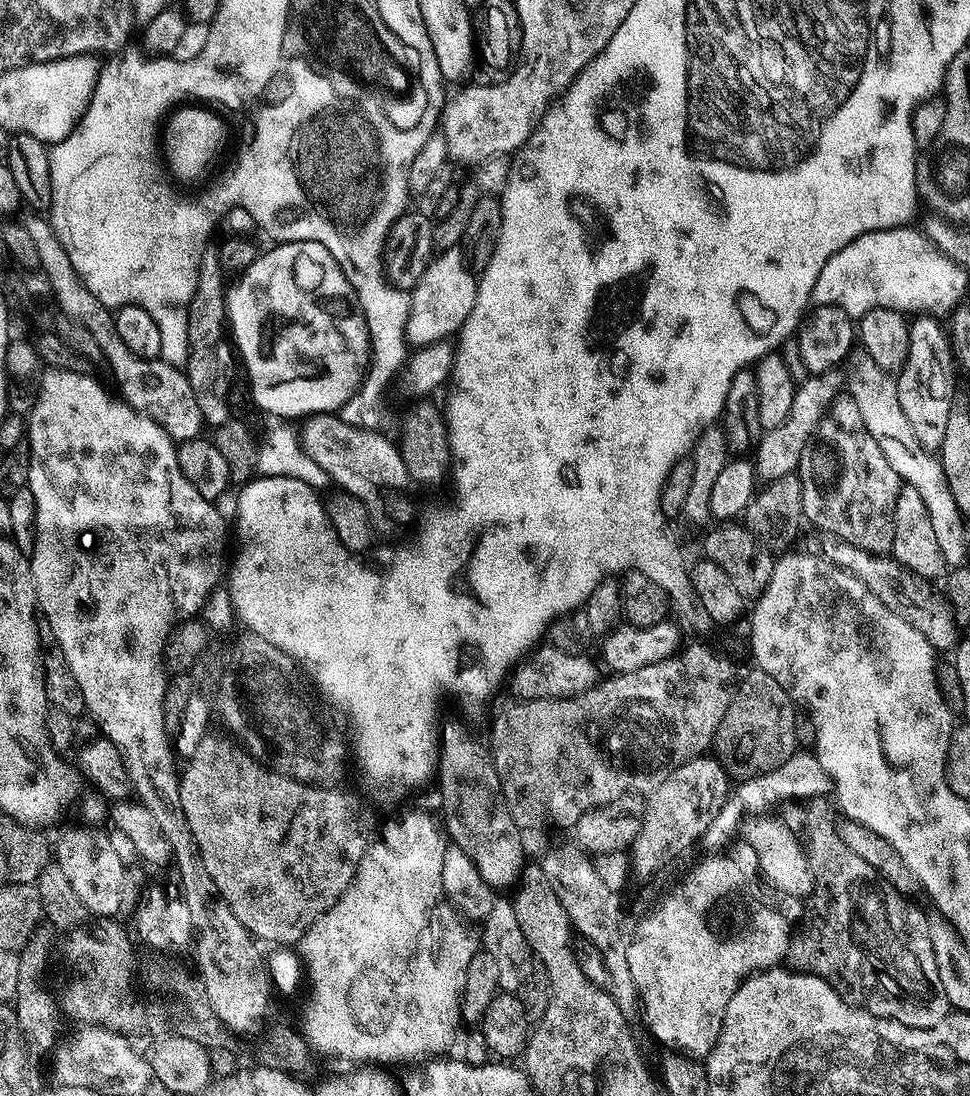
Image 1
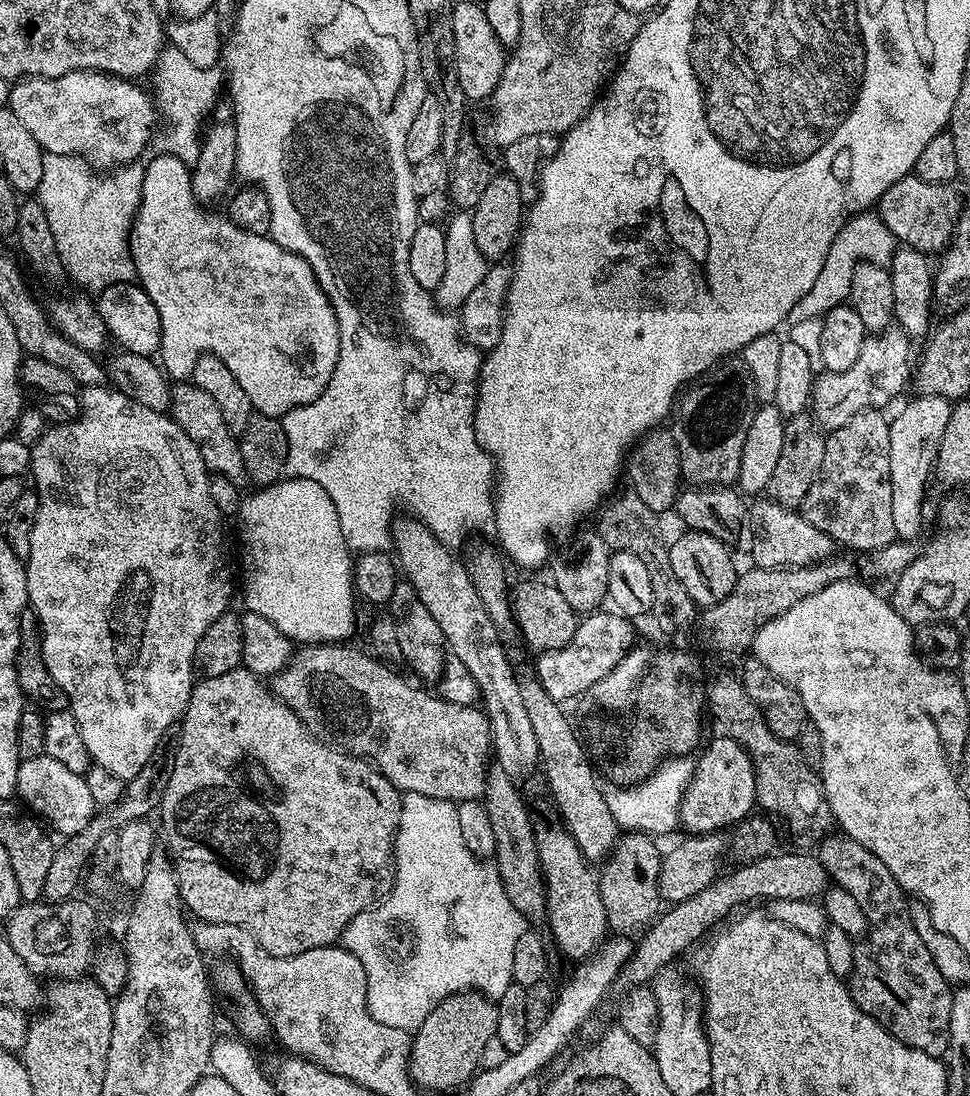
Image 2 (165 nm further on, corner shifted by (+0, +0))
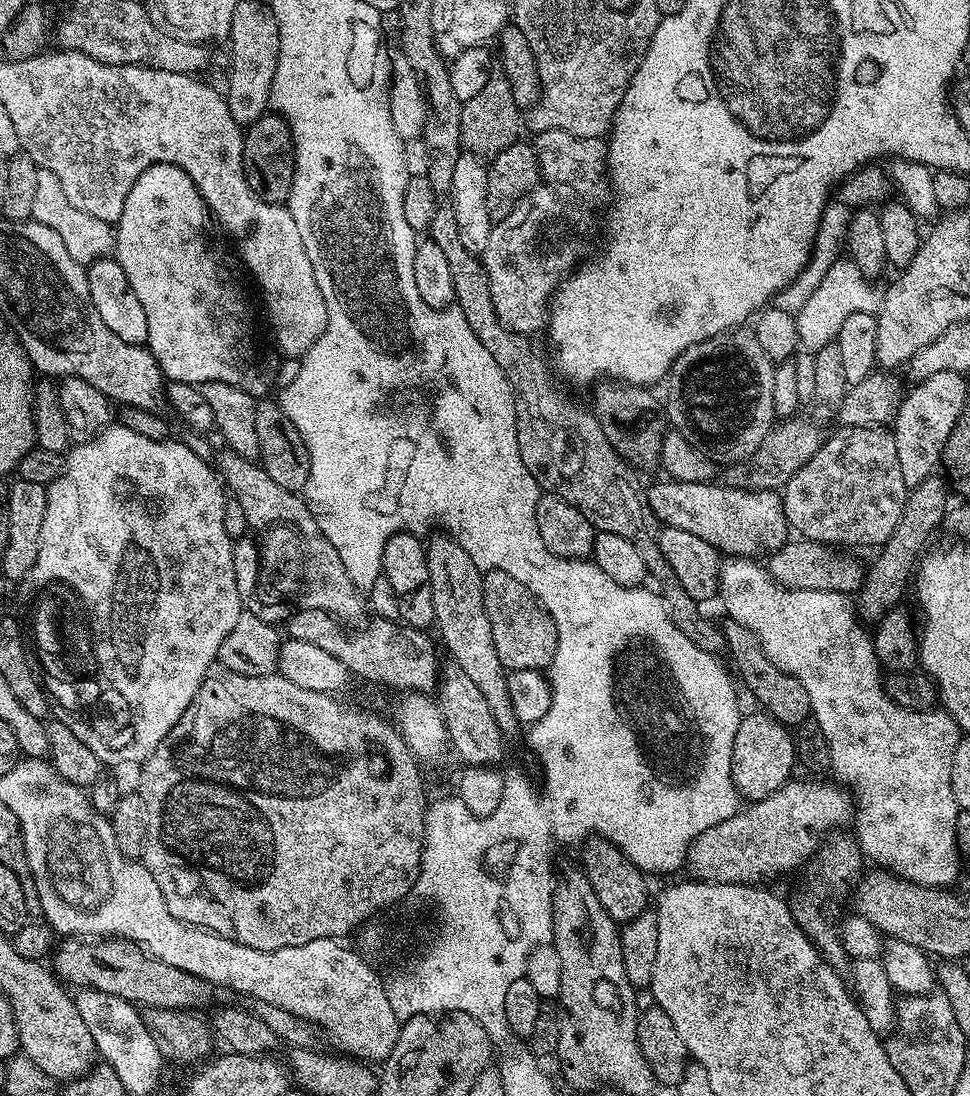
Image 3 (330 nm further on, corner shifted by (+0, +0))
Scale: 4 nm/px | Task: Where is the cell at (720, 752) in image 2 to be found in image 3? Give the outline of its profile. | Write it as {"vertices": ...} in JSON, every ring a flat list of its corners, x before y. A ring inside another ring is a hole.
{"vertices":[[755,710,741,715,738,734,734,738,734,754,732,755,732,781,745,801,761,800,766,794,774,794,783,784,793,779,792,767,797,767,796,742,789,725,779,724,773,716,763,710]]}

